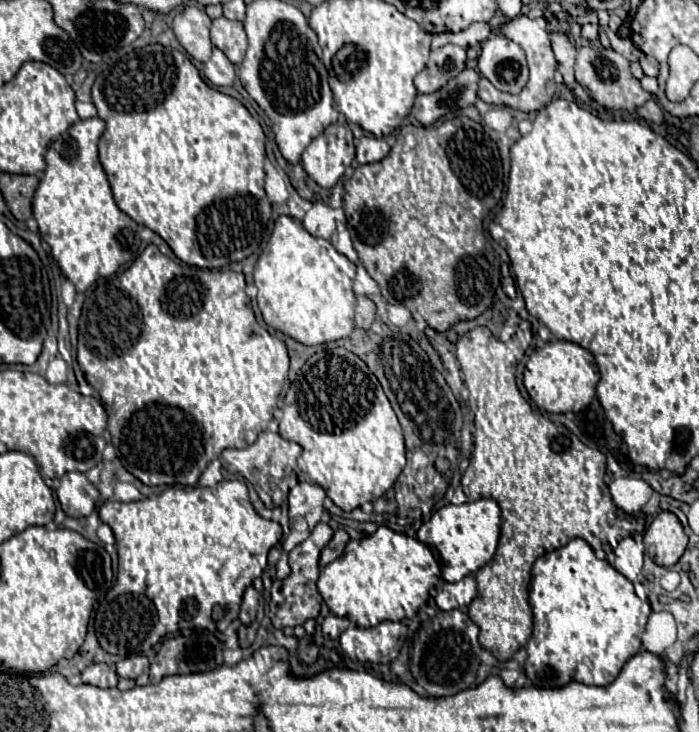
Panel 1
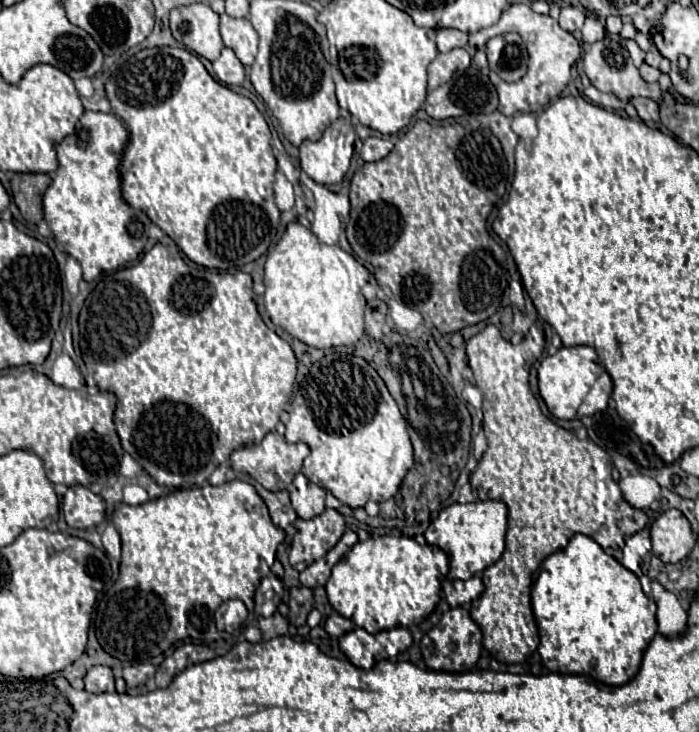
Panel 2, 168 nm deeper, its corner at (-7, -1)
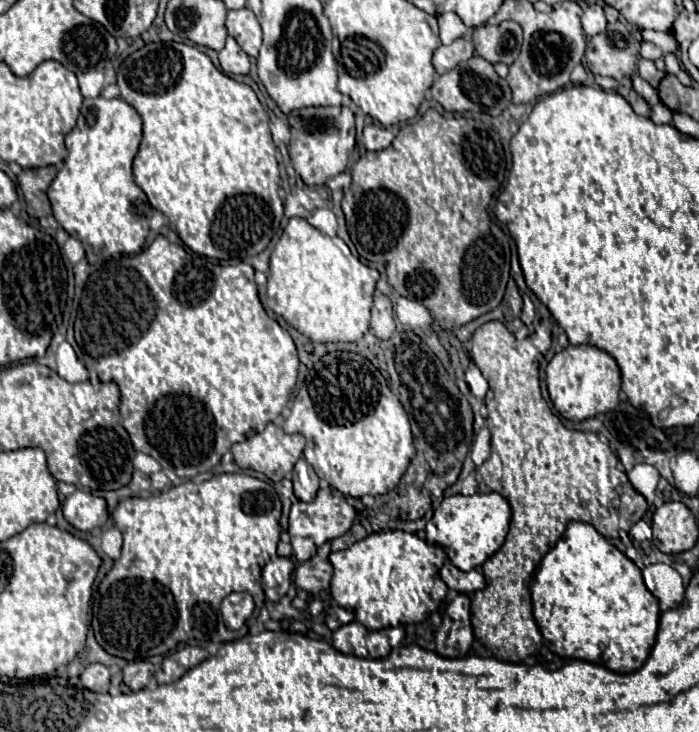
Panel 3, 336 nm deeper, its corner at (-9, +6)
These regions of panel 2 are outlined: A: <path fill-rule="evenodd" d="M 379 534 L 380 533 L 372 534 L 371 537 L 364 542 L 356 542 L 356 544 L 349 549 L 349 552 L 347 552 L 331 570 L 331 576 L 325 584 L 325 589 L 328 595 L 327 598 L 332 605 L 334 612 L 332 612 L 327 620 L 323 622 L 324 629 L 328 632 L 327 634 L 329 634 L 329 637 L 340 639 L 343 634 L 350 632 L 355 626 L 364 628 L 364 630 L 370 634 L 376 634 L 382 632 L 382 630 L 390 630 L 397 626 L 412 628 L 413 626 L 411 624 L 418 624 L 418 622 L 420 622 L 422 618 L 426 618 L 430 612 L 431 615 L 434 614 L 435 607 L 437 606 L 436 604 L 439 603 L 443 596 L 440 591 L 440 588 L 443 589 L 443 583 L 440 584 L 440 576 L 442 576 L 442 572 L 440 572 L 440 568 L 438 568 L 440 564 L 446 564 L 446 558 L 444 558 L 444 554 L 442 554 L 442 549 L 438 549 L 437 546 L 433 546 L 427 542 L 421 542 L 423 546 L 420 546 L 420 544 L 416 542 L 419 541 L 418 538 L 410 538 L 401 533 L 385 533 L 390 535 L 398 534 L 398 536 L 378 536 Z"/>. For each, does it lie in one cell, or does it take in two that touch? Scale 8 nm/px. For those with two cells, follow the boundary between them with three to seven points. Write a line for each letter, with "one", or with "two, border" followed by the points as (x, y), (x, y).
A: two, border (334, 611), (348, 617), (356, 625)

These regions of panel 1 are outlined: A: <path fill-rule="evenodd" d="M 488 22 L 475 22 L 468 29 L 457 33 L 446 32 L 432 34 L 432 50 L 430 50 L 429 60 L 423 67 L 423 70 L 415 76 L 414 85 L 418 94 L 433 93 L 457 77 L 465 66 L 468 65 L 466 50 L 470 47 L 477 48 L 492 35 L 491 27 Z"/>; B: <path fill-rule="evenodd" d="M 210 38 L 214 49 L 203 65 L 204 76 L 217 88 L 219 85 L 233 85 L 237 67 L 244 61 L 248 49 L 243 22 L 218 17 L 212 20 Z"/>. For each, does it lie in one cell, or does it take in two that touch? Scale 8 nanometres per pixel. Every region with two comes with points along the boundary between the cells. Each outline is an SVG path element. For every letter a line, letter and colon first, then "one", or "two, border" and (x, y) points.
A: two, border (433, 47), (445, 43), (453, 43), (460, 45), (465, 50)
B: two, border (214, 47), (216, 46), (236, 67)

